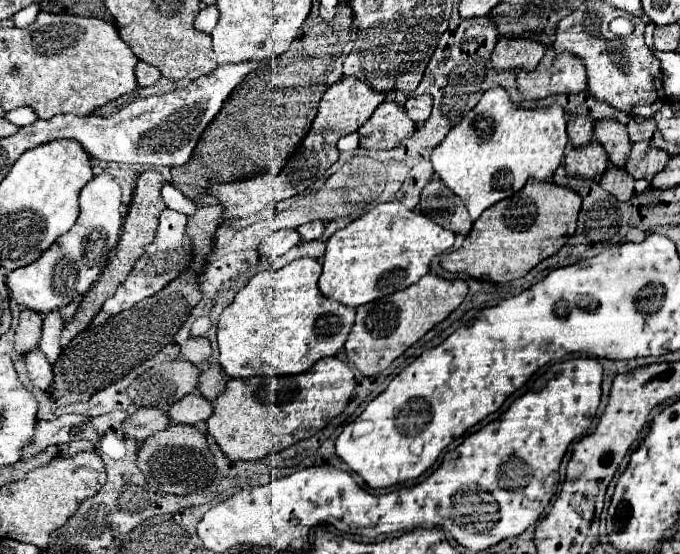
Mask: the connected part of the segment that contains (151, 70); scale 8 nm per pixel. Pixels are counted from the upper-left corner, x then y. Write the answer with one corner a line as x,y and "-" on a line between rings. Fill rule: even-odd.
139,63
137,69
135,69
135,75
137,75
137,83
139,83
141,87
153,85
153,83
161,77
161,73
159,73
155,67
147,65
147,63

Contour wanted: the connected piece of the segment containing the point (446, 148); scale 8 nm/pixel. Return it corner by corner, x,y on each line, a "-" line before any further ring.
493,85
487,93
483,93
481,101
461,119
459,125
455,125
447,137
433,149
431,163
439,179
447,187
455,191
469,209
469,215
473,221
479,219
479,215
495,205
501,199
511,197
517,193
529,177
535,179
549,179
555,169
561,165
563,153
567,145
567,131
565,131
565,111
559,103
553,103
551,107
543,109
525,109
509,99
509,93
501,85

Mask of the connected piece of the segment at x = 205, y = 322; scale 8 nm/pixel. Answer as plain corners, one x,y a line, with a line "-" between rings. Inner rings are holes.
199,317
193,323
193,327
191,327
191,335
195,335
195,337
207,337
209,329
211,329
211,319
209,317

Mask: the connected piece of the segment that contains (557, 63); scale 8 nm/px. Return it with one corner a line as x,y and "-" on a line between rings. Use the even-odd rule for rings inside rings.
547,49
535,71
519,71
517,89
525,99
541,99
551,93
581,93
587,89
587,71
573,53

